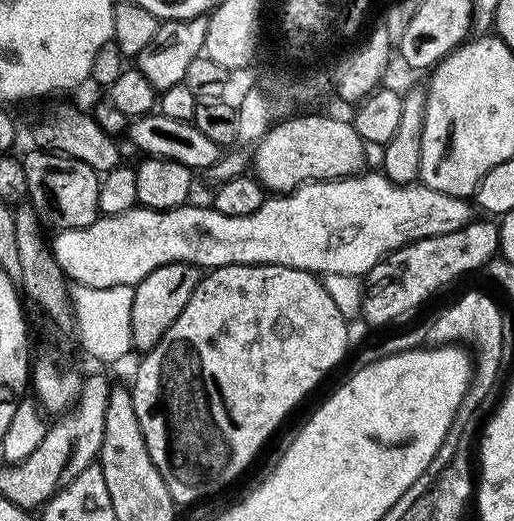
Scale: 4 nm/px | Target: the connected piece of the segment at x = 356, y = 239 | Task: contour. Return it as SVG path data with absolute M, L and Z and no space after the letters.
M374 170L363 171L357 176L345 176L342 180L313 180L311 184L300 184L297 188L293 188L291 192L285 194L274 194L269 198L263 199L262 204L252 214L244 214L243 216L225 216L220 214L213 206L206 208L197 208L194 202L187 203L181 208L173 208L172 210L164 210L157 212L151 208L143 208L141 206L128 210L119 216L102 216L89 224L87 228L64 228L57 233L58 236L53 237L52 247L56 262L60 262L60 270L64 270L67 281L74 284L83 284L84 286L92 286L93 288L107 288L108 286L120 286L121 284L137 285L148 274L152 274L154 270L165 264L196 264L199 269L209 270L212 268L223 268L224 266L232 266L233 264L279 264L280 266L288 266L289 268L299 268L305 272L315 274L352 274L353 276L362 278L367 272L373 270L380 261L385 260L390 253L394 252L402 245L411 243L416 240L422 240L425 236L439 236L440 234L452 234L452 230L460 230L464 226L468 226L475 219L476 212L472 207L469 199L461 196L449 196L448 194L440 194L440 190L432 190L426 187L421 182L413 184L393 184L390 179L382 175L381 171Z

